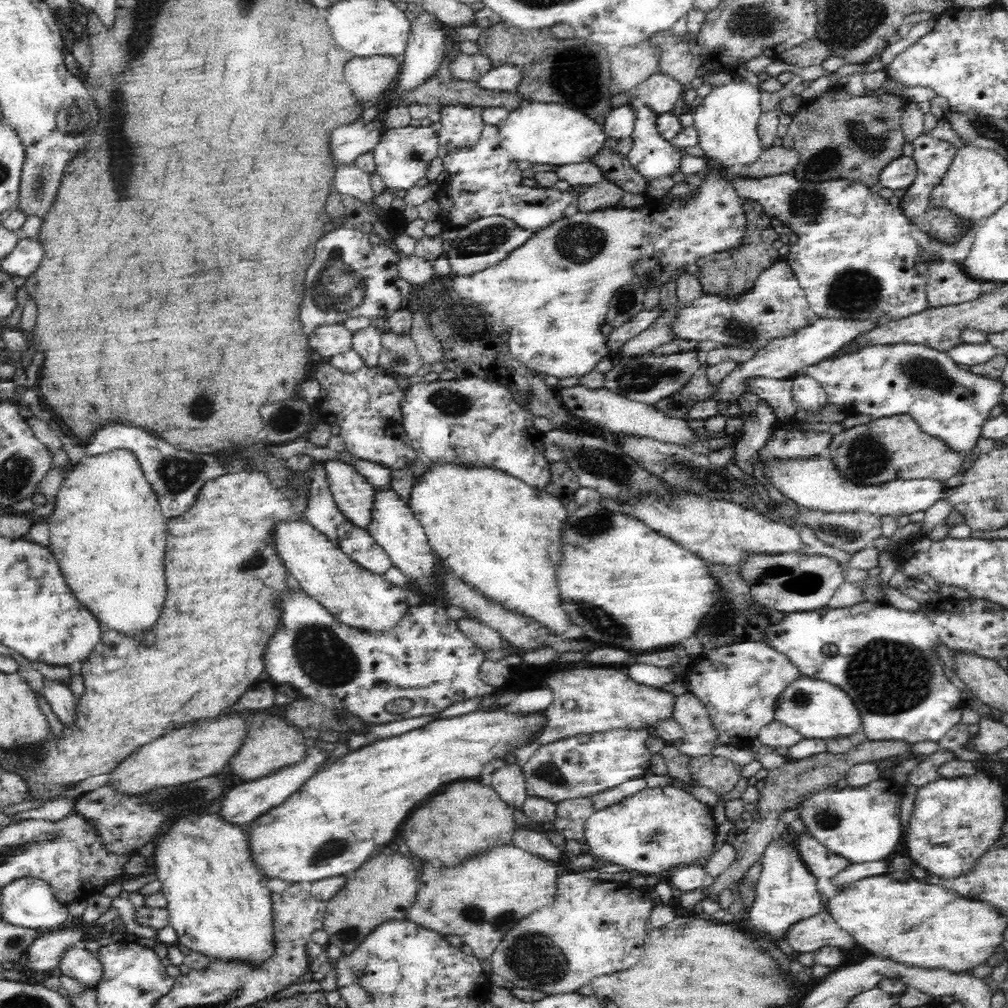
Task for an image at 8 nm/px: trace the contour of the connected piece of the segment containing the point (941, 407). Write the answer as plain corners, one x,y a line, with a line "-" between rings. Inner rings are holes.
898,341
892,344
867,344
853,351
840,352
809,364
794,371
781,380
793,381
798,376
811,376
827,394
827,402
840,407
846,416
868,414
873,419
881,419
894,415
908,415
928,436
938,438
953,452
962,458
974,456
977,460
980,452
977,450
981,437
982,425
988,420
990,410
998,404
999,396
1004,388
998,379
974,374
969,368
956,364
947,351
932,348
927,344
916,344

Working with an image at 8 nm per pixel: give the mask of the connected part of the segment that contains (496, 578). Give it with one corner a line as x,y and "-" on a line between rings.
442,461
425,466
422,476
414,480
408,505
423,526
431,550
441,564
452,569
467,584
482,591
486,597
500,601
502,607
516,611
544,623
562,634
568,618
562,614
556,588
555,562
561,545
561,526
570,512
562,501
545,489
525,484
517,477
489,465
462,465
456,461

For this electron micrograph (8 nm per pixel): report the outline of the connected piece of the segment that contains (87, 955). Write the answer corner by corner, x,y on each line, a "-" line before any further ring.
82,945
64,950
57,967
62,975
76,979
85,984
86,988
94,988
102,980
102,964
96,955

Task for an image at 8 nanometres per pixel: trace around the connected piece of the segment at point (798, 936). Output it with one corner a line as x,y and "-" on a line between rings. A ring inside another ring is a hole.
824,910
798,921
788,932
786,940
798,954
814,953
824,946
830,946
840,949
849,957
855,948
859,948
854,937
839,928
836,921

